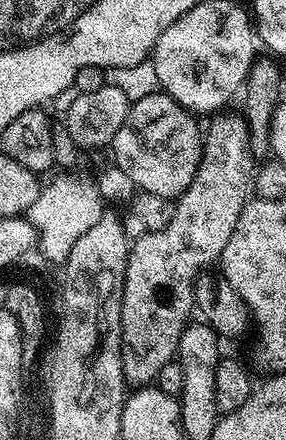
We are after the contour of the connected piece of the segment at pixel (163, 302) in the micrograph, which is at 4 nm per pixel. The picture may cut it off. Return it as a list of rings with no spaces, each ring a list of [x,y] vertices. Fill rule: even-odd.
[[[232,109],[213,114],[209,119],[212,120],[208,127],[206,123],[206,130],[202,135],[204,152],[194,173],[194,181],[190,181],[188,188],[175,200],[169,223],[165,228],[147,231],[131,240],[128,248],[120,318],[120,353],[125,384],[132,389],[155,384],[158,369],[177,358],[178,341],[194,315],[192,286],[196,284],[196,276],[219,260],[222,249],[226,249],[226,241],[230,241],[230,233],[234,233],[234,225],[238,225],[242,209],[248,204],[254,191],[254,172],[258,163],[252,157],[247,120],[243,114],[236,112],[235,115]]]

